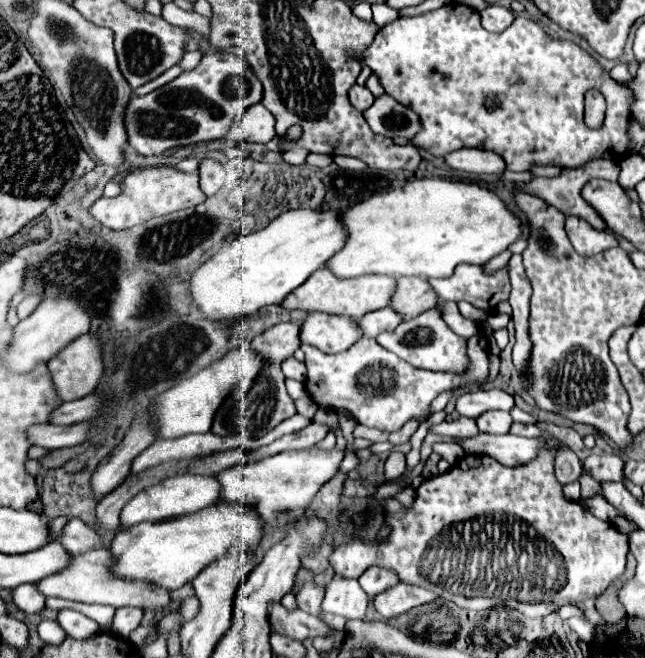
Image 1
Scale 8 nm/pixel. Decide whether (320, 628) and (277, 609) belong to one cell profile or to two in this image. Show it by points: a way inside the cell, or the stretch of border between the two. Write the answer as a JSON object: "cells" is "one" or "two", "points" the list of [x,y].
{"cells":"one","points":[[305,620],[289,621]]}

